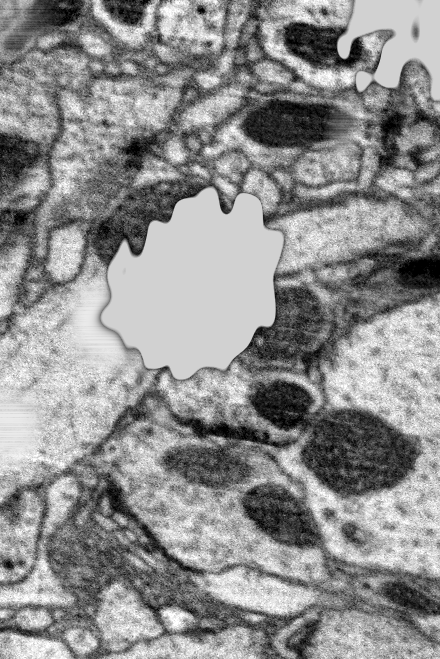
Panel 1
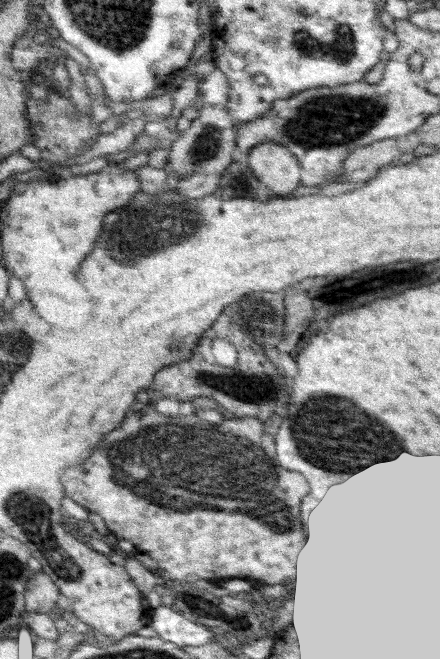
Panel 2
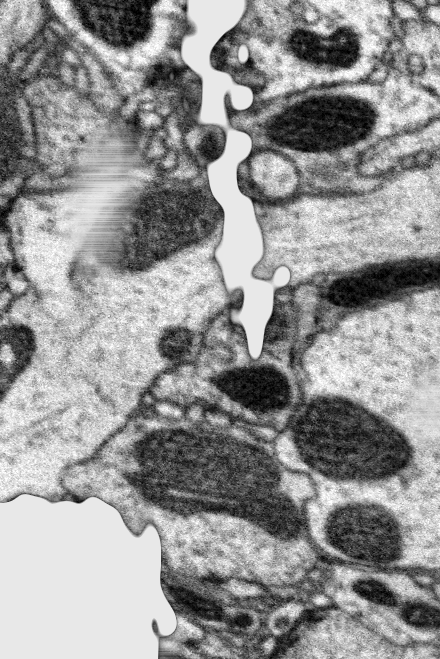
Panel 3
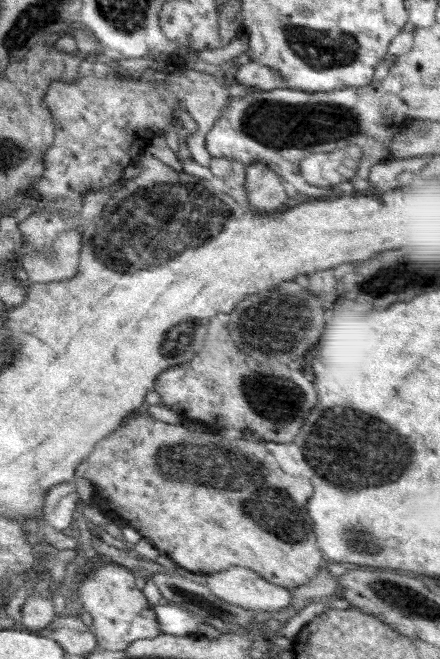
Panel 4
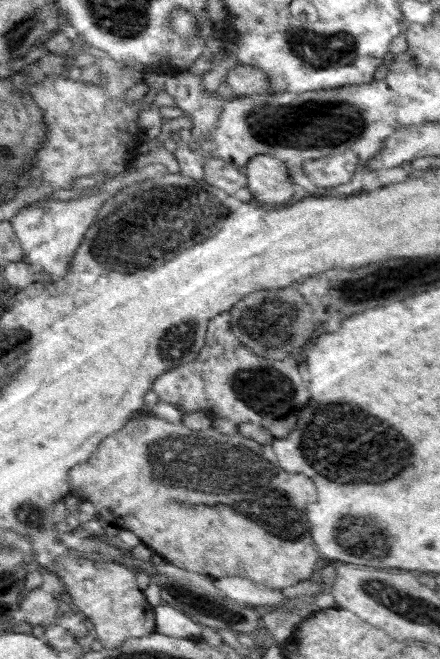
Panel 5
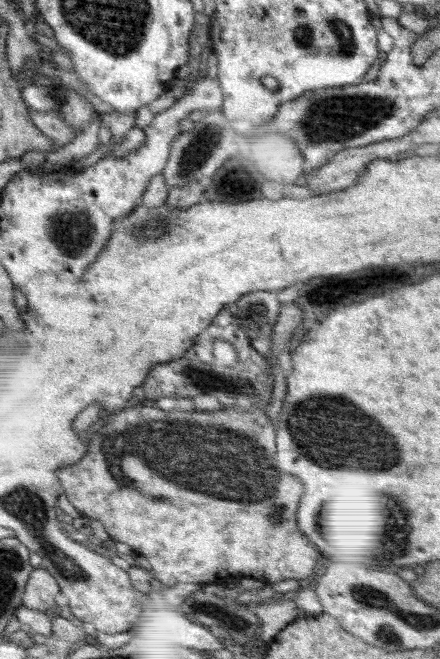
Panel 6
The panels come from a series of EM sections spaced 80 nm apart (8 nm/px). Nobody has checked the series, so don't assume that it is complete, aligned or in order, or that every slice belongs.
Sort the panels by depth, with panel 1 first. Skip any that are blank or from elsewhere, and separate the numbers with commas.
1, 4, 5, 3, 2, 6

